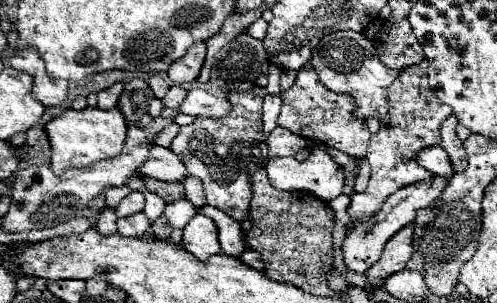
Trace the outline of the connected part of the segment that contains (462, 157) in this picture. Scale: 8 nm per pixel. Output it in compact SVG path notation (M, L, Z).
M450 115L444 123L442 123L442 129L440 129L440 135L442 135L442 147L446 149L446 153L450 155L452 159L452 165L456 171L464 171L466 169L466 153L464 153L464 147L462 147L462 141L456 137L456 117Z

